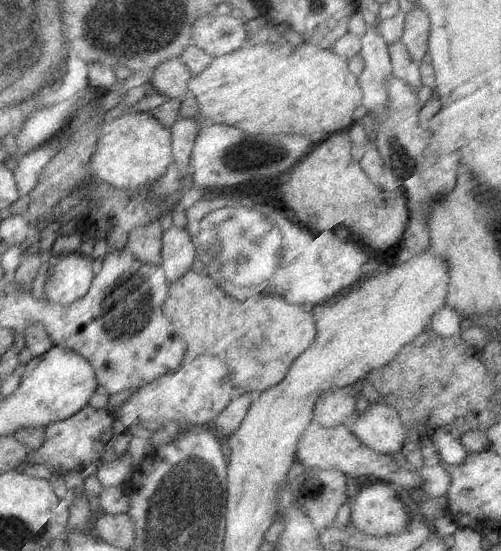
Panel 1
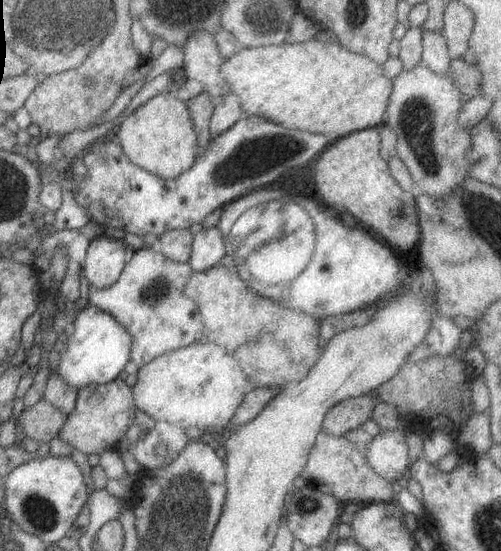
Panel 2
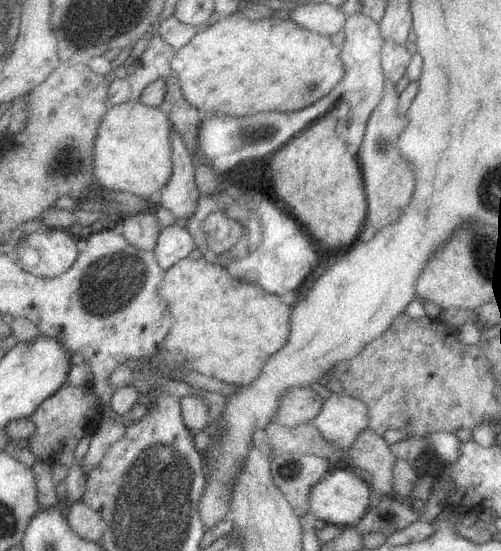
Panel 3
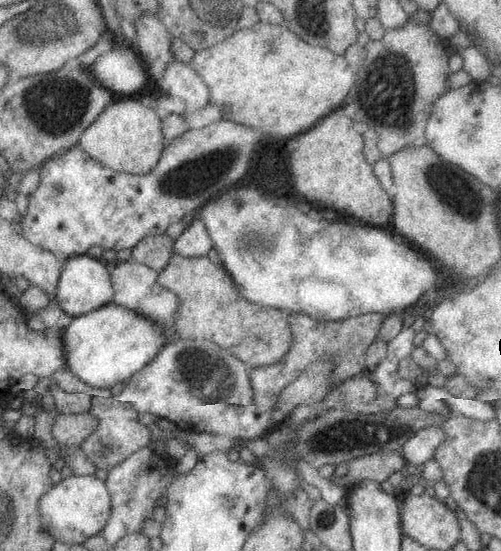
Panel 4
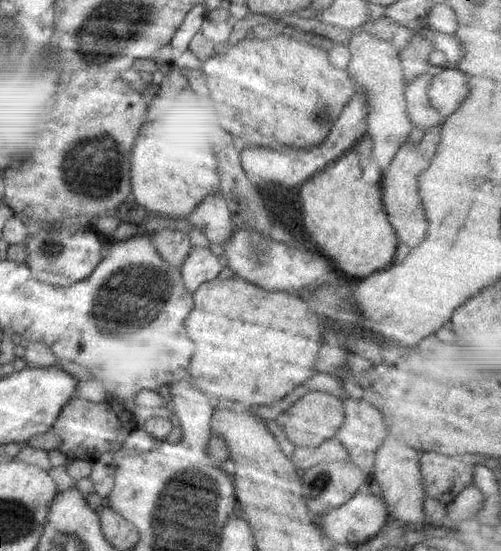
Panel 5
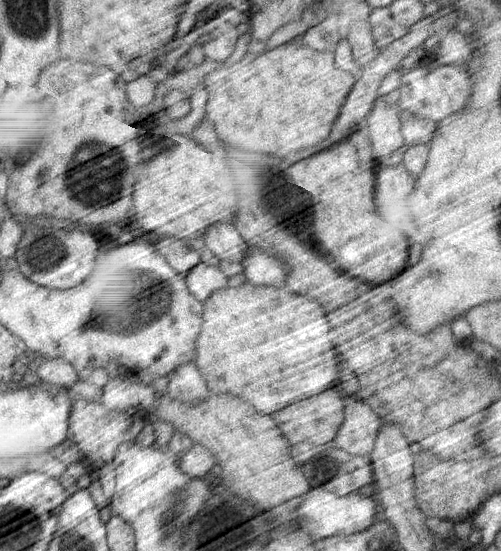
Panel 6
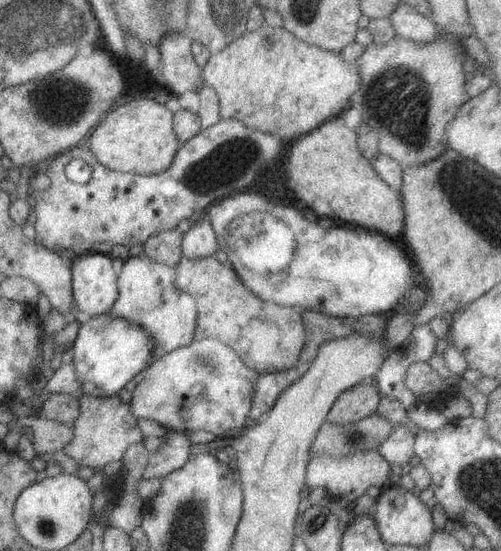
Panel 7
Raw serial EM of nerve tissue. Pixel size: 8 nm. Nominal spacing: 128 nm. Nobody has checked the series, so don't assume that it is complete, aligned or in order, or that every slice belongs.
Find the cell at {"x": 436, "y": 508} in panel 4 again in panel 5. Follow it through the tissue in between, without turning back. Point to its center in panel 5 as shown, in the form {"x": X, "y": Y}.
{"x": 364, "y": 515}

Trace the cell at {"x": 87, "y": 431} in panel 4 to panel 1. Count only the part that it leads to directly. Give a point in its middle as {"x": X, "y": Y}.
{"x": 2, "y": 453}

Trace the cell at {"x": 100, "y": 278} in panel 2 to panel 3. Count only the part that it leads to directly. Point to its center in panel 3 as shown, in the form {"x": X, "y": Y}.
{"x": 51, "y": 253}

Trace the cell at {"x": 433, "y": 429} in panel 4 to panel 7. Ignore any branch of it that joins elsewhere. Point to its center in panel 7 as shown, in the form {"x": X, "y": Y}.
{"x": 398, "y": 448}

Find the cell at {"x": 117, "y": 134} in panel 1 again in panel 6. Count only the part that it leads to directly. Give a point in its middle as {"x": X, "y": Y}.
{"x": 185, "y": 191}

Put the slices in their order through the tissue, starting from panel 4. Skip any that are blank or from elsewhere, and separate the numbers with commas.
4, 7, 2, 1, 3, 5, 6

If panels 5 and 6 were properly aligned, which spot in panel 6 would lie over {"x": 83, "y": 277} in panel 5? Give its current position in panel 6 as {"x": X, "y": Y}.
{"x": 89, "y": 282}

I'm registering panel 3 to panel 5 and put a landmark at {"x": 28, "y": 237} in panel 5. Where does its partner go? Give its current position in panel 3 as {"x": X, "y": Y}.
{"x": 1, "y": 228}

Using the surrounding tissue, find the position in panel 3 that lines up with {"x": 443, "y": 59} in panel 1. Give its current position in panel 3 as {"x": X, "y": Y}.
{"x": 429, "y": 31}

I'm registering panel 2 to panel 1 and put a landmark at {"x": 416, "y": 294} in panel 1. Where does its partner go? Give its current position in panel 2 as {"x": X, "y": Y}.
{"x": 426, "y": 307}

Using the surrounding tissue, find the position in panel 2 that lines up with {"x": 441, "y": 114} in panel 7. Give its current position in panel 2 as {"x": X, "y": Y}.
{"x": 453, "y": 130}

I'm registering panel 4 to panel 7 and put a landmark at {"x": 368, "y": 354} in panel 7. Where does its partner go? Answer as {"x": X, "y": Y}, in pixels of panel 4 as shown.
{"x": 354, "y": 353}

